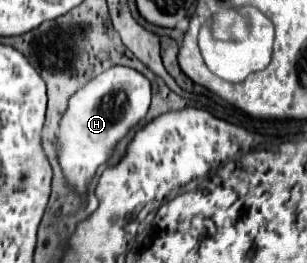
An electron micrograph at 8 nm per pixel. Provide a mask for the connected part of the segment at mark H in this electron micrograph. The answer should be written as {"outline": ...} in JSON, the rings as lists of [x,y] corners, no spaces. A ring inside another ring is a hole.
{"outline":[[[111,66],[69,100],[69,108],[61,120],[55,144],[65,178],[73,188],[77,188],[79,194],[85,194],[95,170],[107,162],[109,152],[113,152],[117,140],[123,138],[129,128],[145,118],[149,104],[149,80],[141,72],[127,66]]]}

